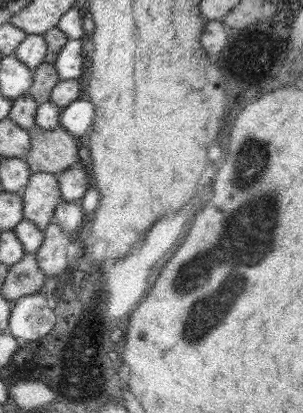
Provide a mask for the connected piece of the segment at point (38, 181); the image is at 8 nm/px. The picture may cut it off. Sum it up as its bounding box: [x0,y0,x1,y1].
[21,172,62,231]

